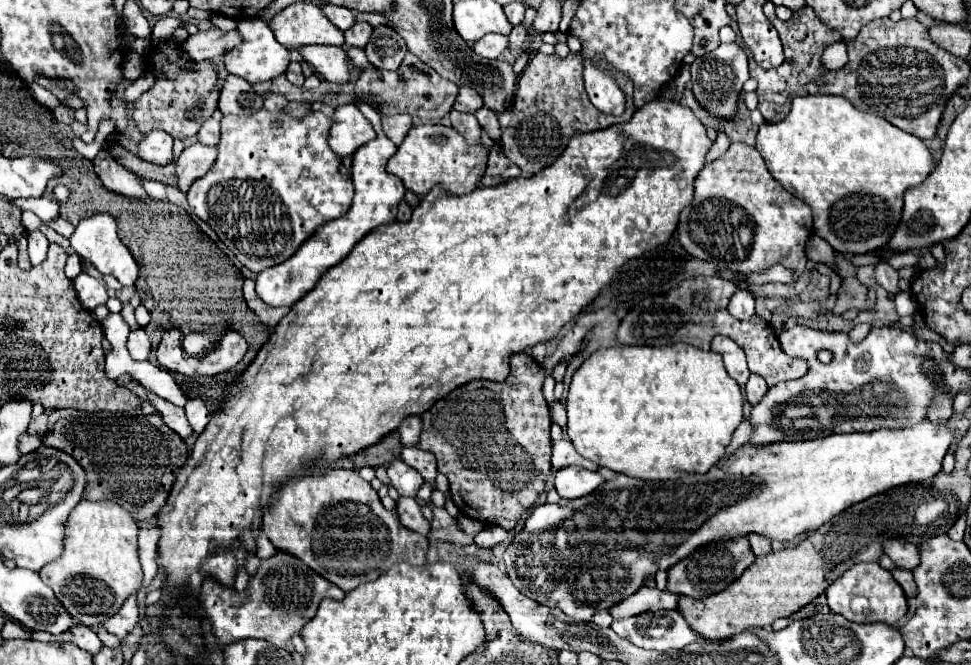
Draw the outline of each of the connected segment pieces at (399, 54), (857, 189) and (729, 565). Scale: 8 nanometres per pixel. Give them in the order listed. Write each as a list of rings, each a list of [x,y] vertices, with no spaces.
[[[377,26],[373,28],[373,36],[365,46],[365,54],[373,66],[385,70],[397,70],[407,54],[407,46],[393,28]]]
[[[827,94],[797,96],[785,120],[759,128],[755,146],[771,176],[793,196],[803,198],[811,206],[815,234],[841,254],[865,254],[881,248],[901,220],[905,190],[921,184],[935,168],[933,156],[921,138],[899,130],[881,116],[855,110],[847,98]]]
[[[747,536],[741,538],[723,538],[705,546],[699,546],[693,554],[677,562],[675,566],[669,568],[669,578],[667,578],[667,590],[685,594],[691,598],[707,598],[715,592],[725,590],[731,582],[735,582],[749,564],[753,564],[755,554],[751,552]]]

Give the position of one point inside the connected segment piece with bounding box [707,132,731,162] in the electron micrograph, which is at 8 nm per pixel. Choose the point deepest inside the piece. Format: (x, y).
(722, 143)

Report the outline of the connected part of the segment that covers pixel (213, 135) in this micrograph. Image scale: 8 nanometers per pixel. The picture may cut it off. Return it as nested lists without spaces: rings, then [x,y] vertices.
[[[217,110],[199,130],[197,134],[197,140],[203,142],[203,144],[209,144],[209,146],[217,146],[219,144],[219,120],[221,120],[221,112]]]

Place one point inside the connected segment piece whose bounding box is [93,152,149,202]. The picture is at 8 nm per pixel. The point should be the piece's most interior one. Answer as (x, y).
(116, 178)

